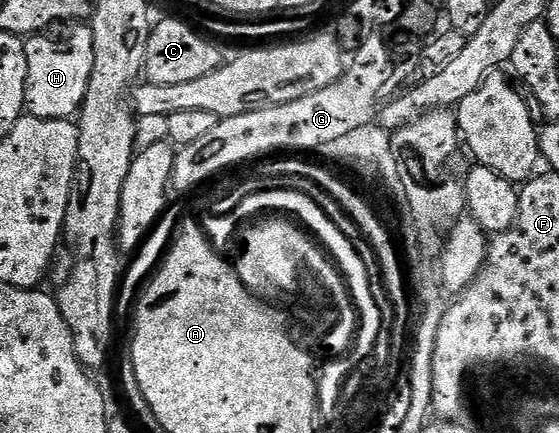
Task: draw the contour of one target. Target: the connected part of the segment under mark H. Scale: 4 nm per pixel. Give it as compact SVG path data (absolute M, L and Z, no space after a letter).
M79 26L75 30L72 36L63 36L60 40L54 40L51 34L36 34L26 41L27 81L23 103L30 115L70 120L82 108L95 61L93 34L87 26Z

